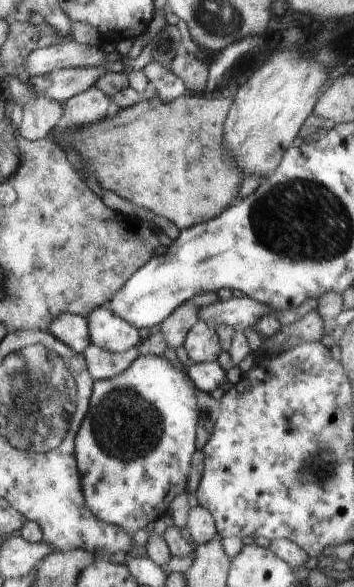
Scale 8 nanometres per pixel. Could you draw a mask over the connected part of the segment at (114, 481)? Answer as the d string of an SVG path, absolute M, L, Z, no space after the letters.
M139 356L125 373L97 381L93 386L89 413L75 437L75 460L84 502L93 516L118 526L133 536L149 522L166 514L172 500L184 493L192 454L196 452L196 390L182 368L163 356Z

